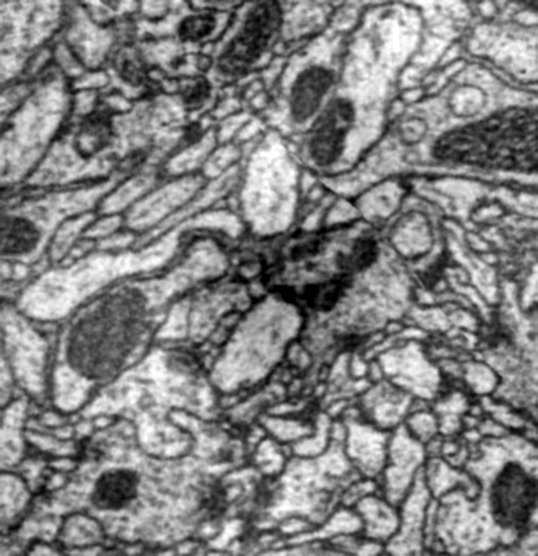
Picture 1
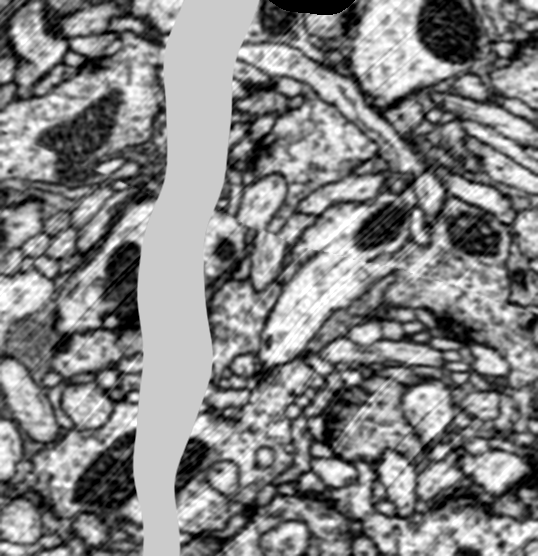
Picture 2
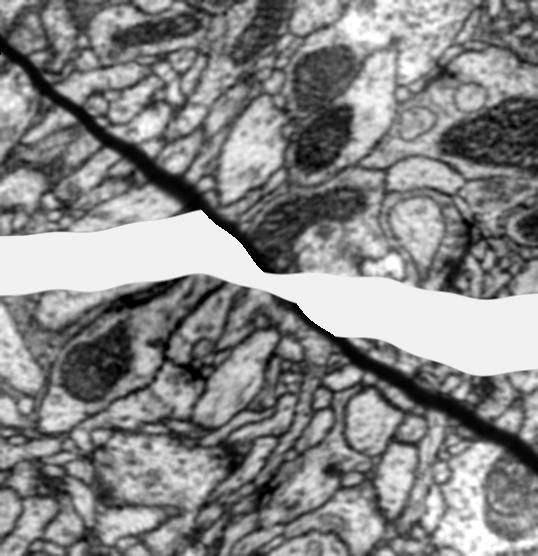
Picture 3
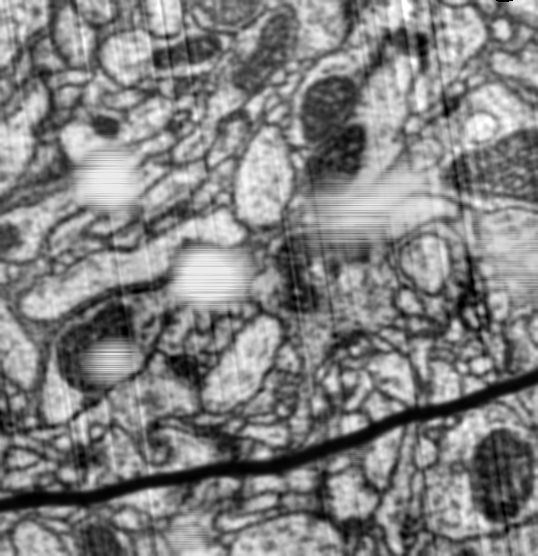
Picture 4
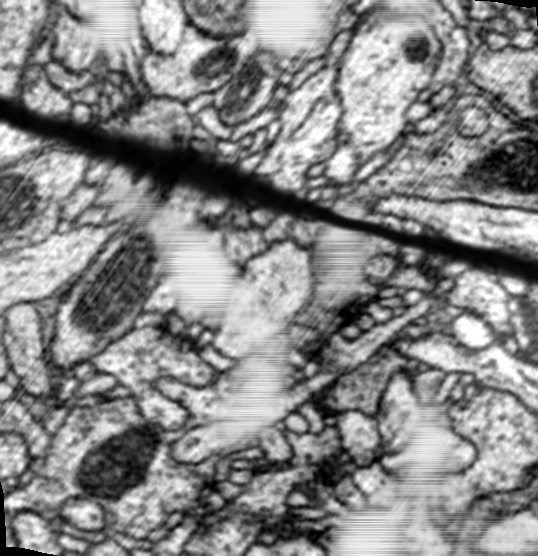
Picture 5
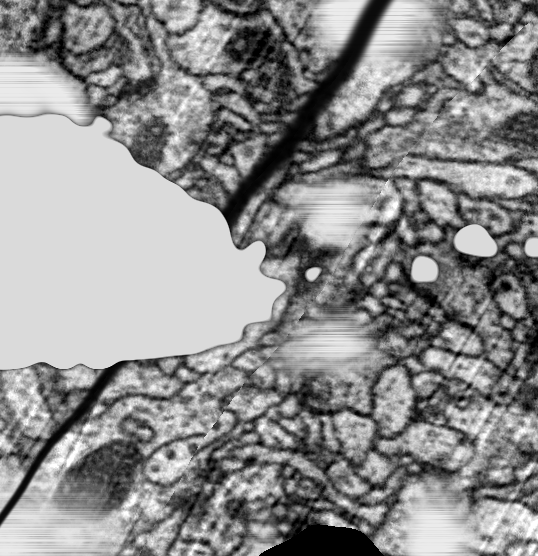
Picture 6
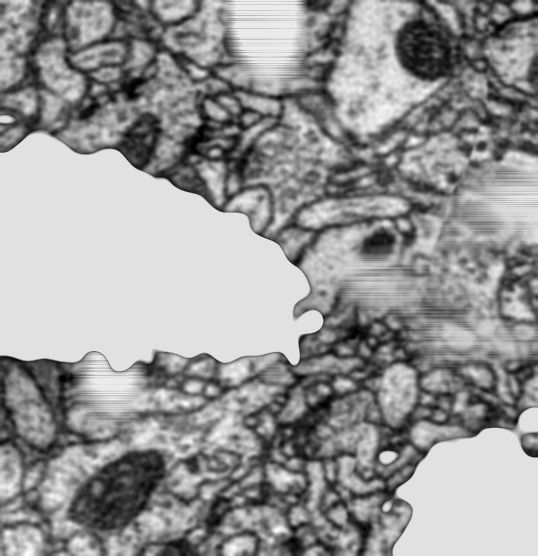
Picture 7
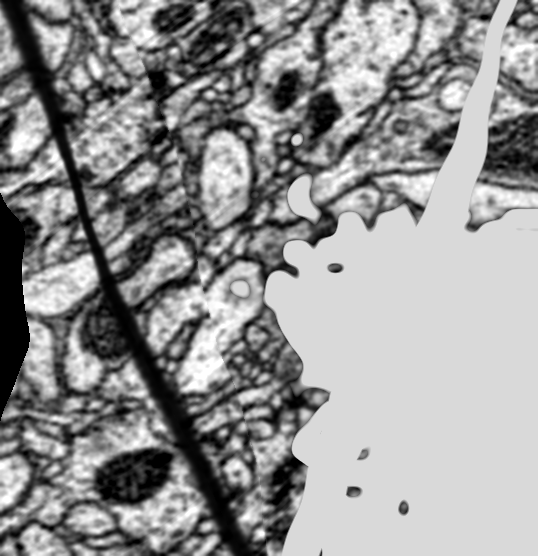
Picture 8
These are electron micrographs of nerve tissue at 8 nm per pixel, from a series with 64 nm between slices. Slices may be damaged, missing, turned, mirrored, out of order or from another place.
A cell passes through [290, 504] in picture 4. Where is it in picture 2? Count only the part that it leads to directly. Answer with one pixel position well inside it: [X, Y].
[440, 475]

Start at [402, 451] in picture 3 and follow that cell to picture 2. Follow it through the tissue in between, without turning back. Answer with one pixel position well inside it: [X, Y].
[429, 407]

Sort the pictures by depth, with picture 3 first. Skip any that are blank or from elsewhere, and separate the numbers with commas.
3, 4, 1, 8, 5, 6, 7, 2

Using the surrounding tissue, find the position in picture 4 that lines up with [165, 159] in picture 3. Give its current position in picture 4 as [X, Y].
[183, 171]

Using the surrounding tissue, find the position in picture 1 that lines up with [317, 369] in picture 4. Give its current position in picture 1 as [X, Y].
[324, 363]

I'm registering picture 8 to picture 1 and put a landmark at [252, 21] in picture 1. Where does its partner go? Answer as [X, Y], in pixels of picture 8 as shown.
[223, 16]

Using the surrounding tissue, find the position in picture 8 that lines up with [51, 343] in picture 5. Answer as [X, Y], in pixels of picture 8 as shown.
[66, 360]

